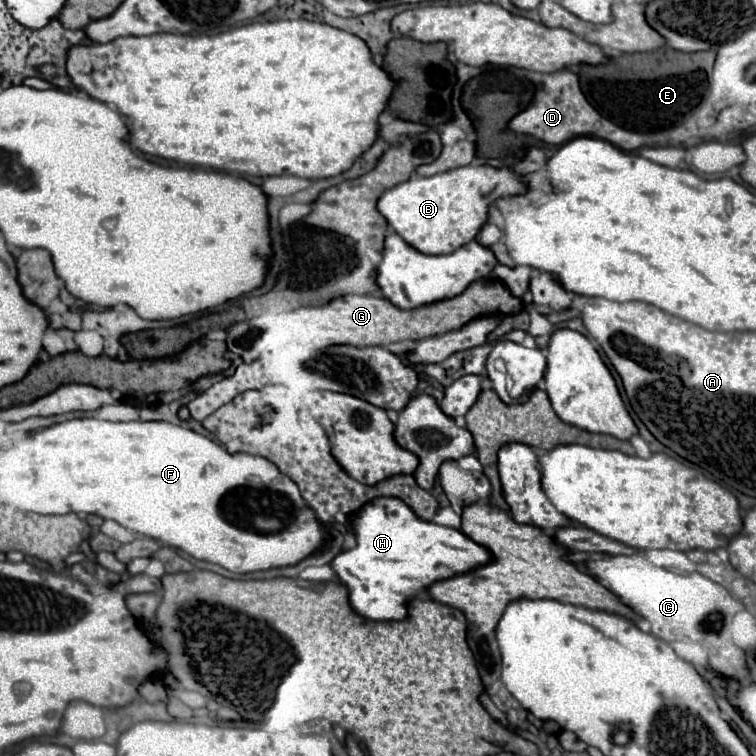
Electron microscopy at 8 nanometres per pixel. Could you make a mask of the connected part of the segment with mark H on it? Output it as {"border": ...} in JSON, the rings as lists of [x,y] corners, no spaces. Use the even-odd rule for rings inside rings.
{"border":[[[382,496],[372,500],[362,508],[362,512],[358,512],[358,516],[354,516],[352,526],[356,532],[358,546],[340,552],[330,566],[336,570],[338,578],[346,584],[352,608],[368,620],[406,620],[410,600],[420,592],[424,592],[426,588],[430,588],[434,582],[472,572],[474,568],[480,568],[482,564],[494,560],[492,552],[486,546],[470,540],[462,530],[422,520],[406,502],[398,498]]]}

